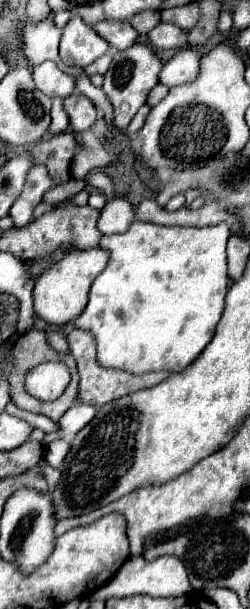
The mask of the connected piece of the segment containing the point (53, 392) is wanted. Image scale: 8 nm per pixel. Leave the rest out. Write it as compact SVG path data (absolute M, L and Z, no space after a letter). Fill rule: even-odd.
M33 369L25 379L25 389L29 395L33 395L37 399L53 401L65 391L65 387L69 385L69 379L71 379L71 375L63 375L63 373L47 375L47 371Z

